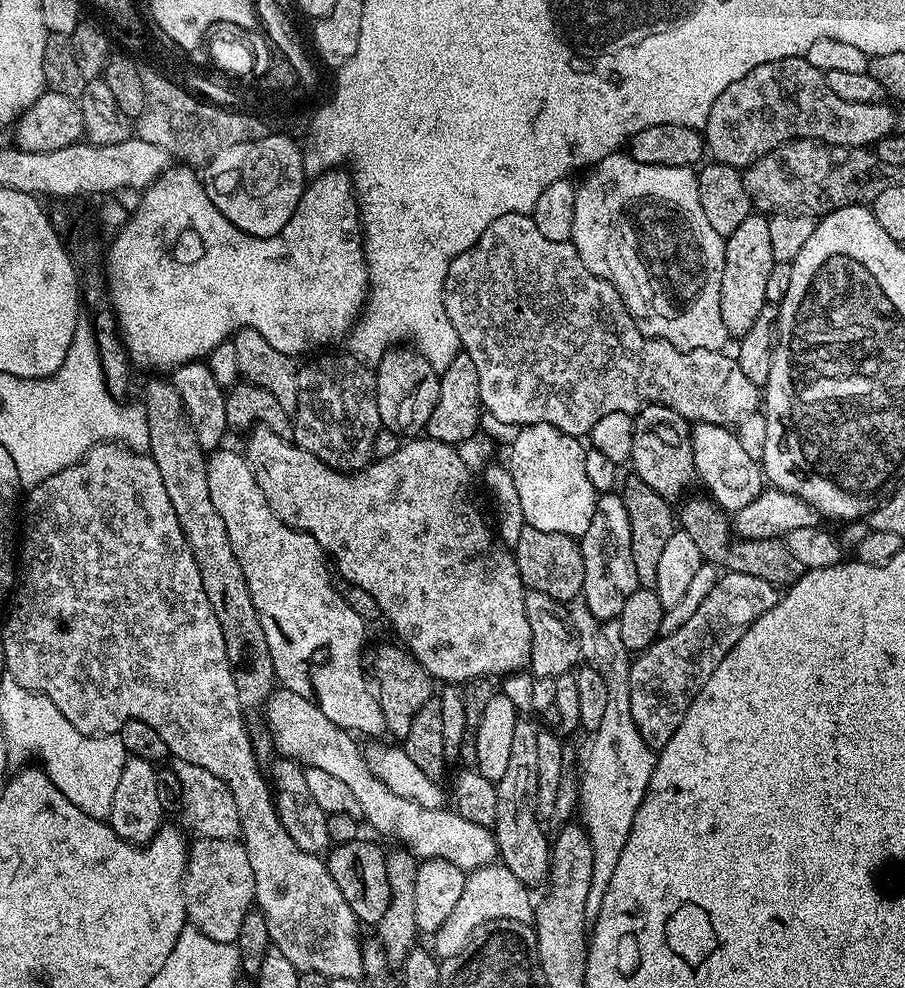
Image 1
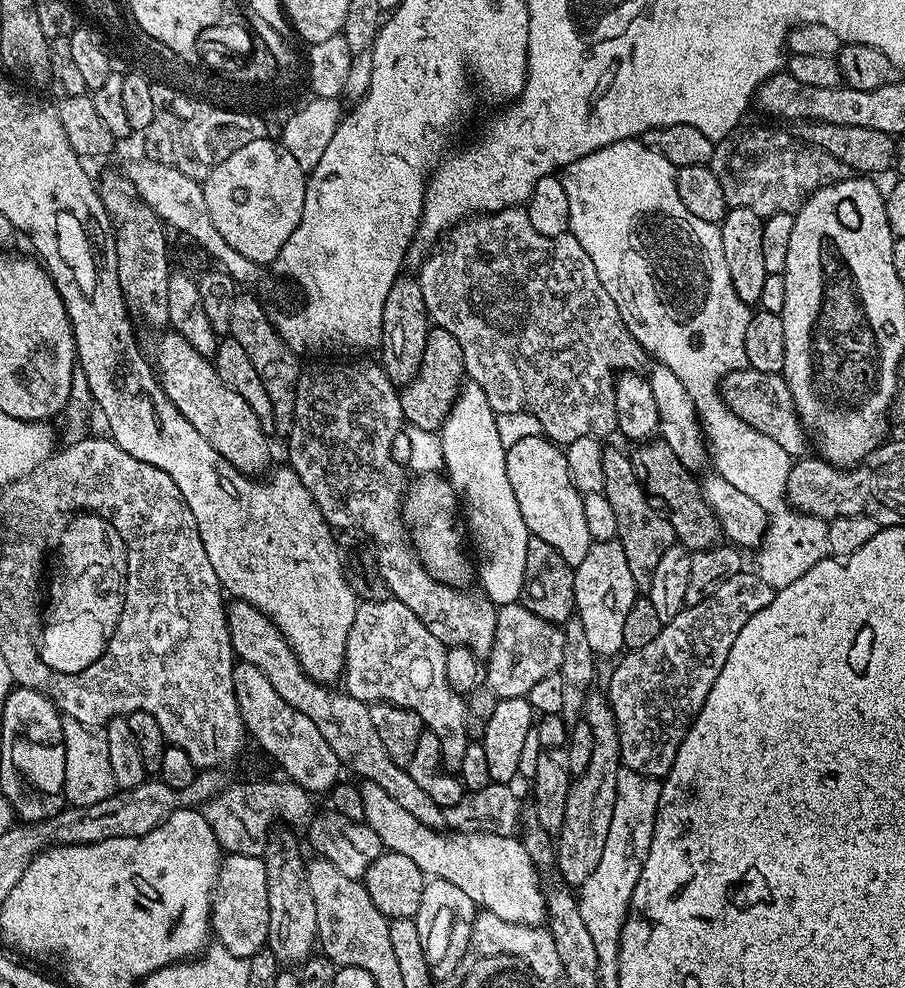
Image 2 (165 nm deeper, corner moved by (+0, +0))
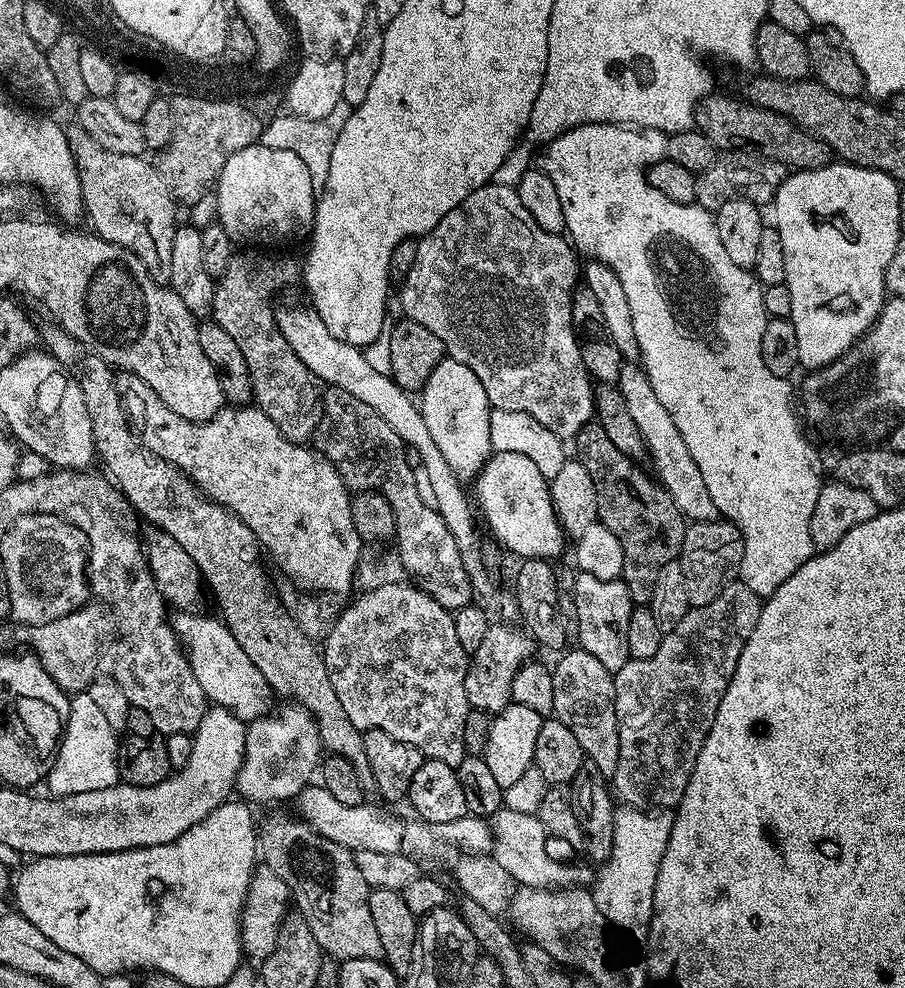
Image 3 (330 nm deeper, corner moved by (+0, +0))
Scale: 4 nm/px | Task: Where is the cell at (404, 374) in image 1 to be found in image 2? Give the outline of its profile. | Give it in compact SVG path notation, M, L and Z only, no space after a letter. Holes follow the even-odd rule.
M415 275L397 276L394 286L386 293L386 306L382 310L382 338L378 349L379 363L390 382L397 386L410 383L418 374L422 350L426 348L426 334L430 327L428 313L422 302L422 286Z

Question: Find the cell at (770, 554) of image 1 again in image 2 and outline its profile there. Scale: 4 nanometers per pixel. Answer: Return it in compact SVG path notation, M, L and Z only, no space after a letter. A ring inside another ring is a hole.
M653 438L637 443L630 455L634 474L649 497L662 509L670 522L677 541L692 552L704 551L719 545L722 540L720 523L704 501L704 492L700 489L700 480L694 472L678 460L677 455L661 438Z

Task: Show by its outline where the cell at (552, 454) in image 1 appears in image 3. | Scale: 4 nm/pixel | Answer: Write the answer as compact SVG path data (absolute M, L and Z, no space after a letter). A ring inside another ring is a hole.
M509 452L492 454L476 476L474 486L476 496L480 499L479 515L484 515L489 530L516 555L516 558L553 558L552 556L558 555L563 550L566 533L561 528L552 505L552 495L548 489L549 481L544 479L538 466L530 462L530 458L522 458L522 454Z

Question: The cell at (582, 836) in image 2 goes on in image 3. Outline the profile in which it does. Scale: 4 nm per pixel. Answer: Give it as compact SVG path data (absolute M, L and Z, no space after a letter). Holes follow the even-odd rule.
M579 646L573 647L574 650L565 651L563 655L559 657L560 660L557 664L554 664L552 668L552 677L554 678L554 716L555 719L562 722L562 726L567 726L569 730L574 733L574 738L578 738L578 746L582 746L585 757L594 762L598 766L598 770L602 770L602 774L605 778L610 778L614 774L616 769L616 763L618 762L618 722L616 721L616 682L613 673L606 670L606 666L602 666L602 662L598 662L598 658L594 658L594 654L590 654L585 648Z

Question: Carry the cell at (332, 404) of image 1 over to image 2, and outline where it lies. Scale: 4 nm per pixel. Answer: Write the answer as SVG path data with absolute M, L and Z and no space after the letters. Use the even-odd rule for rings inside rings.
M363 359L353 360L356 360L353 364L312 364L309 368L308 365L301 367L296 387L294 422L292 431L286 436L287 463L298 474L302 486L310 490L314 502L322 510L322 518L326 518L333 530L356 532L352 534L359 534L371 541L391 599L414 610L414 614L422 618L422 626L426 626L426 630L430 630L438 642L448 648L466 646L475 656L487 658L494 646L497 606L484 594L475 596L472 590L452 588L449 584L438 582L420 563L402 519L404 494L410 480L404 477L405 465L394 462L394 454L390 454L394 434L398 434L405 423L400 393L379 363L363 364L360 361Z

